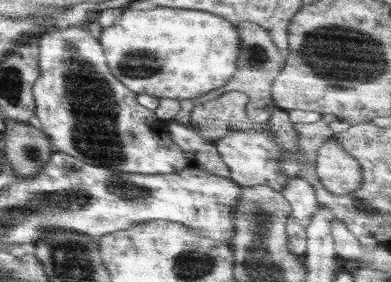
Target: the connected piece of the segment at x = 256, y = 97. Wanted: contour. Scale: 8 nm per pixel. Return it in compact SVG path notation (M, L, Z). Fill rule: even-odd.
M240 22L236 25L236 28L238 29L239 38L241 38L241 50L239 50L237 55L237 70L231 80L225 86L221 86L219 90L212 90L192 99L181 99L179 112L171 121L179 122L179 124L192 128L191 114L194 106L204 104L204 102L219 98L222 94L234 90L244 92L248 96L246 113L251 121L256 123L269 121L276 108L271 94L272 84L279 71L285 66L286 57L282 54L282 51L273 46L274 42L271 40L269 31L262 26L252 22Z

